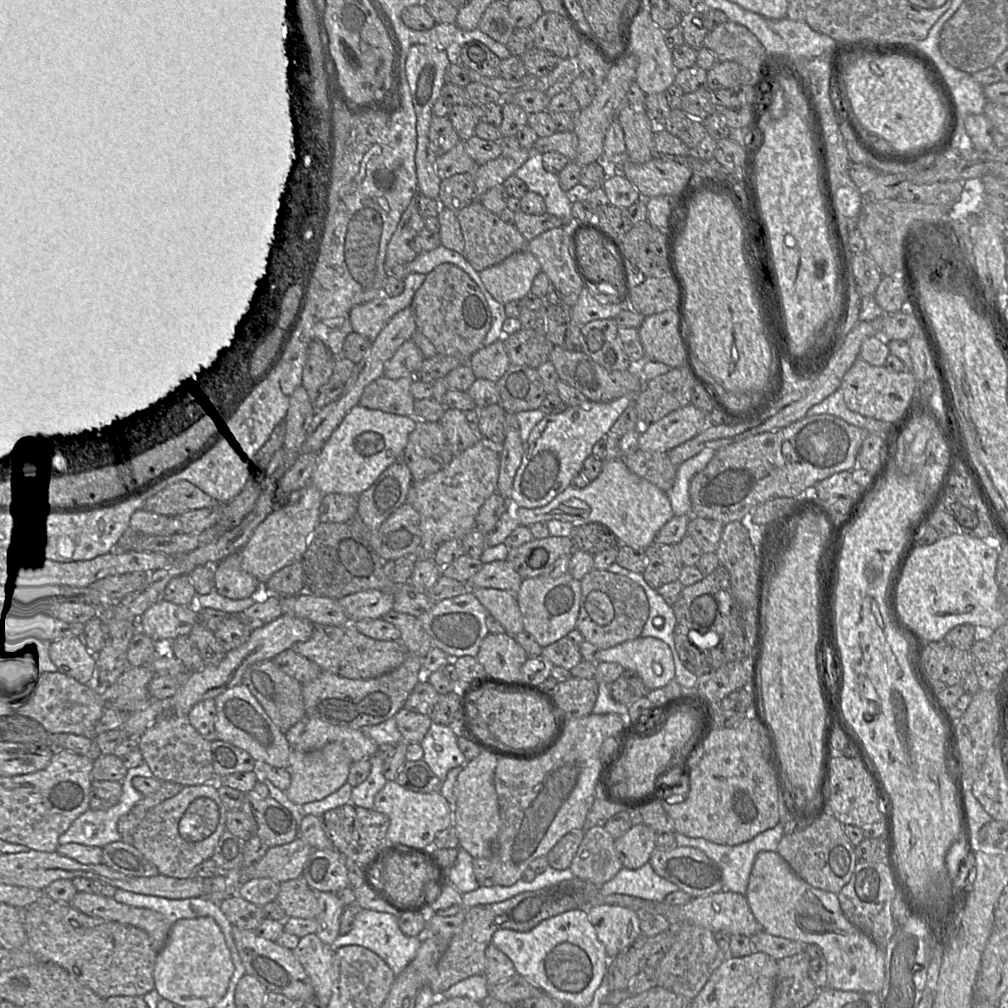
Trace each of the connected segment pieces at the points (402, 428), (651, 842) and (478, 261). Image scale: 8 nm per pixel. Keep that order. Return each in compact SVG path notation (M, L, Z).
M360 404L353 407L319 451L317 466L311 476L310 483L318 488L323 495L341 493L358 497L391 464L402 458L409 436L416 428L416 424L417 419L411 416L401 416L381 410L369 409Z
M644 823L633 825L620 838L615 839L615 850L623 868L636 870L649 862L656 849L657 833Z
M474 201L457 213L464 238L462 255L478 272L494 266L512 254L526 249L528 241L512 224L507 224L500 217L489 211L480 201Z

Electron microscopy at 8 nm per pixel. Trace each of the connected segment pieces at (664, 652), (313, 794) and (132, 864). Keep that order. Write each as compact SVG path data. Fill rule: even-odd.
M638 637L599 654L600 662L615 662L636 672L648 690L664 688L675 678L675 664L669 646L655 637Z
M330 742L310 752L292 749L289 765L291 784L285 794L292 802L299 805L322 800L347 782L352 764L349 753L340 742Z
M117 841L102 848L102 864L110 869L133 877L153 877L159 874L131 842Z

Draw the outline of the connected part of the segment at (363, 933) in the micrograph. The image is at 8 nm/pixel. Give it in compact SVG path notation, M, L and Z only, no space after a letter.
M362 908L355 917L351 931L346 935L340 934L332 947L336 950L348 945L363 946L380 956L397 976L414 959L421 943L422 938L419 936L407 936L400 930L398 916Z

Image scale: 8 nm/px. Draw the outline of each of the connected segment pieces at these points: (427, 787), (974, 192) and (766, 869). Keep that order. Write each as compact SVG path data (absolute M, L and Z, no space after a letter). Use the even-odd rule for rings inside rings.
M423 759L406 761L396 781L401 786L420 793L440 792L443 784Z
M982 178L966 179L959 200L948 211L948 219L967 219L969 215L977 215L985 206L986 192Z
M761 851L754 860L745 894L760 929L766 933L803 943L816 944L827 962L828 987L835 990L879 994L885 981L885 950L854 926L841 910L837 894L815 888L801 879L776 851Z

